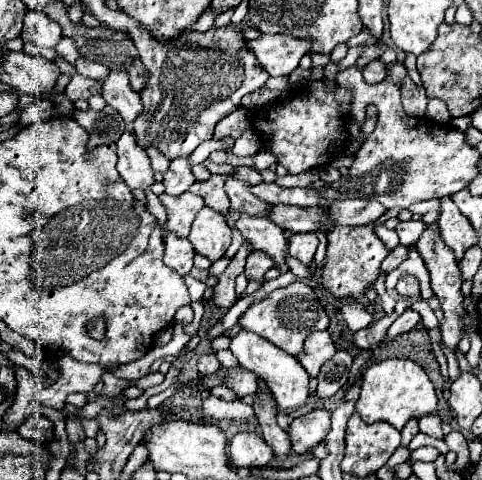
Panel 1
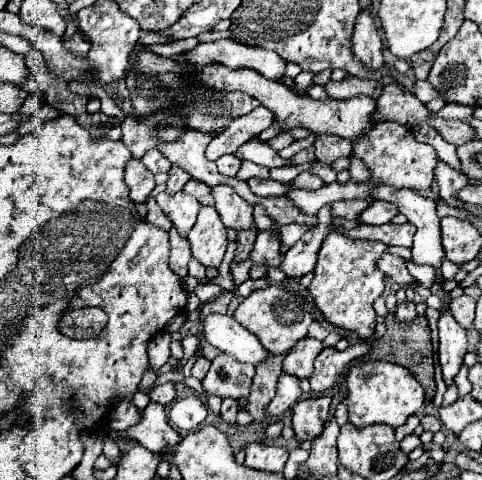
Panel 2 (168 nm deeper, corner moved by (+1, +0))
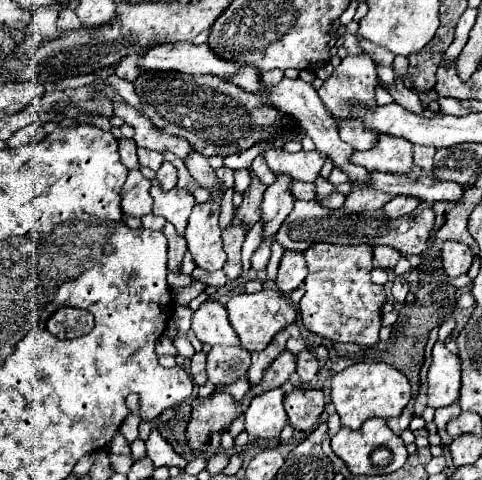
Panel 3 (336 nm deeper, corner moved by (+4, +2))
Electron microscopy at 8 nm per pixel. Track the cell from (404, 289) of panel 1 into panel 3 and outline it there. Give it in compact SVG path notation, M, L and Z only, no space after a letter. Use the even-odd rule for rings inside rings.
M376 245L372 253L374 253L374 263L386 271L390 271L400 259L400 253L396 253L396 249L388 245Z

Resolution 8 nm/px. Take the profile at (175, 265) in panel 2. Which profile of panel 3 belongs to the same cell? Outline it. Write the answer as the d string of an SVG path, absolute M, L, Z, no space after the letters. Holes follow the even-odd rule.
M166 223L162 233L168 239L168 271L180 271L180 263L186 253L186 239L176 233L172 223Z

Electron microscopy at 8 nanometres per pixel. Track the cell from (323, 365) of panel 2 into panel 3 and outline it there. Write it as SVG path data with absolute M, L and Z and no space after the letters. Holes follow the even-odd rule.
M304 349L304 351L300 351L300 353L296 355L296 373L300 375L302 383L312 381L312 379L316 377L318 369L320 369L320 363L318 363L318 359L314 357L312 351Z

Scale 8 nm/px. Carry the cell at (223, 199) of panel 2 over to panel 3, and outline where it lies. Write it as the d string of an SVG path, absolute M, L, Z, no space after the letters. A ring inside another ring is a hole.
M190 153L190 155L184 159L184 165L186 165L186 169L190 171L190 175L192 175L200 185L204 185L206 189L210 189L214 201L222 201L222 193L218 191L218 179L216 179L216 175L214 175L214 169L208 165L208 159L200 157L200 153Z

